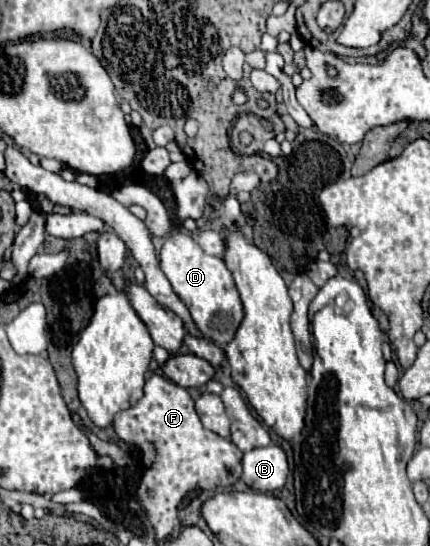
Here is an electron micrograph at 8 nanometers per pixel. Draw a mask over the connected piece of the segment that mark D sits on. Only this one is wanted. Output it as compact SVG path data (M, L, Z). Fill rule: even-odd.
M176 232L166 238L162 250L160 250L160 268L170 280L174 292L180 296L184 304L192 310L192 318L198 326L198 330L216 342L220 348L224 348L232 338L234 332L244 316L242 302L238 296L238 290L232 280L232 272L226 268L224 260L218 256L206 254L192 236Z

